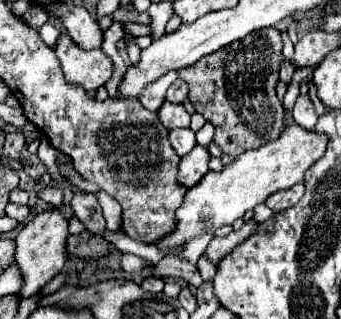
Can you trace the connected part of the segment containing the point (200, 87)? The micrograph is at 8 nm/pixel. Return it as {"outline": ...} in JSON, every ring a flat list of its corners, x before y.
{"outline":[[262,28,260,32,252,32,252,36,246,36,244,40,238,40,236,44,230,44,228,48,222,48,220,52,214,52,212,56,204,56,204,60,198,60,196,64,180,70,180,78,188,82,190,86,190,102,194,104,196,112,202,114,214,128,214,142,220,146,220,150,232,158,238,158,250,148,260,148,266,142,276,140,284,130,284,108,282,102,276,98,276,82,278,72,282,64,282,38,276,28]]}

